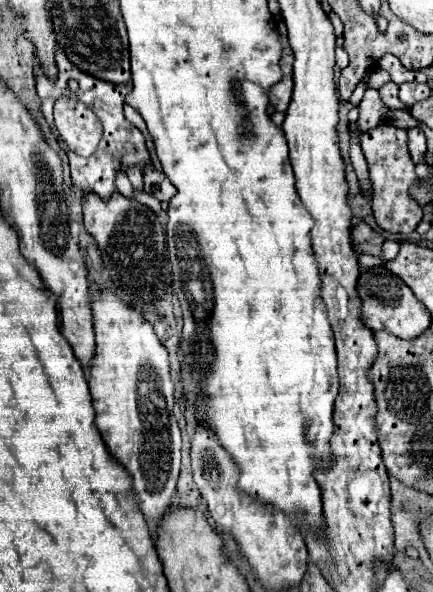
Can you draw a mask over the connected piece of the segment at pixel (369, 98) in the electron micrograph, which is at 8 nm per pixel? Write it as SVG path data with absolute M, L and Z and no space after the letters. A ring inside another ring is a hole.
M374 88L366 90L362 102L358 104L358 110L360 110L360 118L358 118L360 132L376 128L388 114L388 108L382 104L382 100L378 96L378 90L374 90Z

